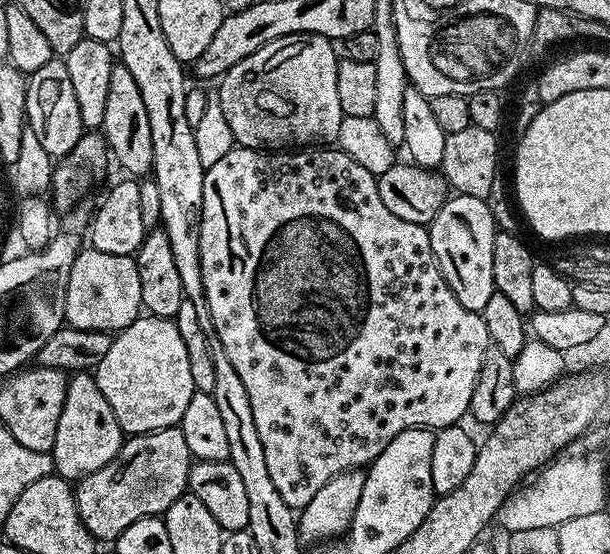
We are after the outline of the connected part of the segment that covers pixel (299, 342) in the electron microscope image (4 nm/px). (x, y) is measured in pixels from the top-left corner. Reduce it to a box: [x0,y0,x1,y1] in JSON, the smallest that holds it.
[199,146,492,510]

